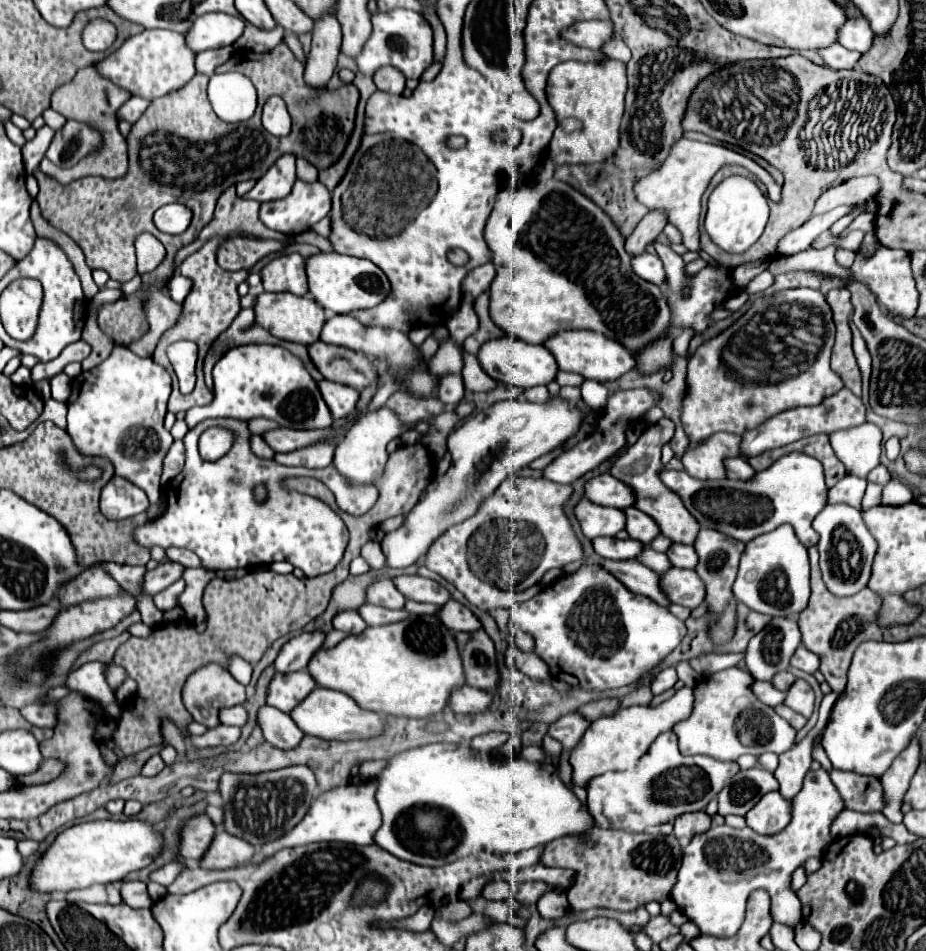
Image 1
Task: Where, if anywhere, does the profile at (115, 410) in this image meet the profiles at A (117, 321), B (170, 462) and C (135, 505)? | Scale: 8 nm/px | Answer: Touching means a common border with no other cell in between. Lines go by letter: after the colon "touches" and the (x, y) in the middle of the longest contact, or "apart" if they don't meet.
A: touches (121, 345)
B: touches (162, 464)
C: touches (136, 485)

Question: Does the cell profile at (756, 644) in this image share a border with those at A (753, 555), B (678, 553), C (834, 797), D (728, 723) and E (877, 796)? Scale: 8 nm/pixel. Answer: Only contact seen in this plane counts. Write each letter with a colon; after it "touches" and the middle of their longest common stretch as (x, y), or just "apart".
A: touches (784, 617)
B: apart
C: apart
D: touches (750, 671)
E: apart

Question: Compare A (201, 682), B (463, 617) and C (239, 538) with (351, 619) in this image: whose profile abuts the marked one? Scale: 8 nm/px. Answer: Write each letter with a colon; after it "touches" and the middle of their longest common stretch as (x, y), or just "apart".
A: apart
B: apart
C: apart

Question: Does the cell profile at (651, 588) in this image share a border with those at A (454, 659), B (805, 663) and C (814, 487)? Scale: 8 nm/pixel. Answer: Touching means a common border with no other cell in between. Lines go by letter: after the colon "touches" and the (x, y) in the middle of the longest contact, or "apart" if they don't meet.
A: apart
B: apart
C: apart

